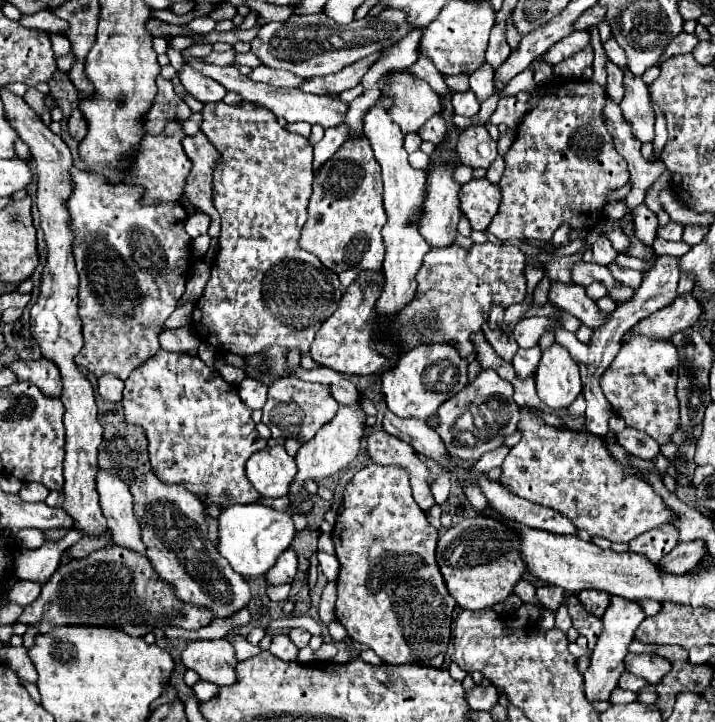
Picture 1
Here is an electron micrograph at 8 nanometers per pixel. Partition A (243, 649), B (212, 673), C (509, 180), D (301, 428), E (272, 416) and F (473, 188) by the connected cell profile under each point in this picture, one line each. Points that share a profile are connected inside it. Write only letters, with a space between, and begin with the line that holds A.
A
B
C
D E
F

